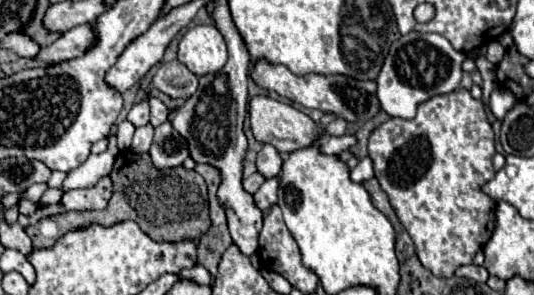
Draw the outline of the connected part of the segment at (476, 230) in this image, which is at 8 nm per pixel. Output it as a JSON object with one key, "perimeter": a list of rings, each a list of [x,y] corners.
{"perimeter":[[[457,89],[445,95],[435,95],[425,103],[419,103],[413,119],[389,119],[381,123],[369,135],[369,157],[361,159],[351,169],[351,179],[363,183],[375,177],[381,189],[389,195],[389,201],[415,243],[415,251],[425,269],[437,277],[451,277],[459,265],[471,263],[475,253],[483,249],[495,227],[495,201],[479,187],[493,175],[491,157],[495,153],[495,137],[485,113],[485,103],[473,99],[467,89]]]}

